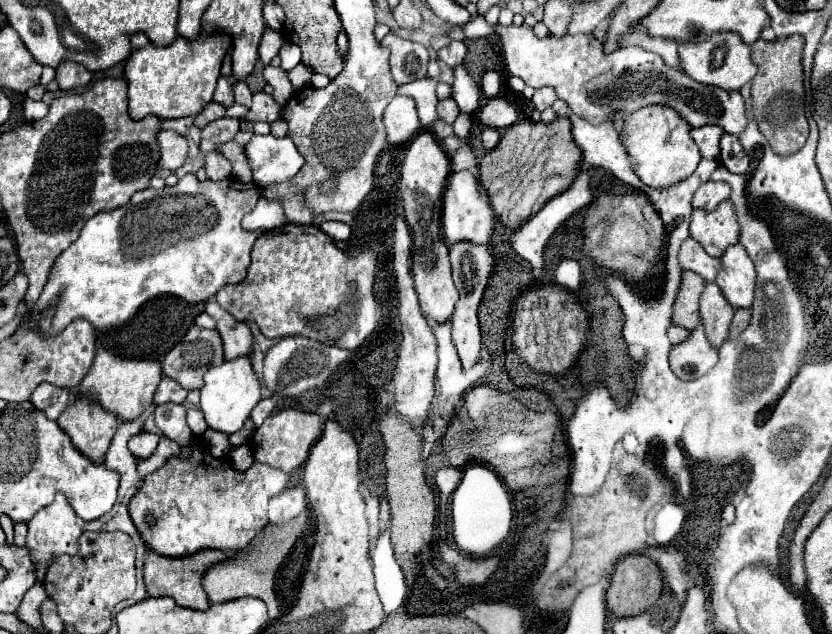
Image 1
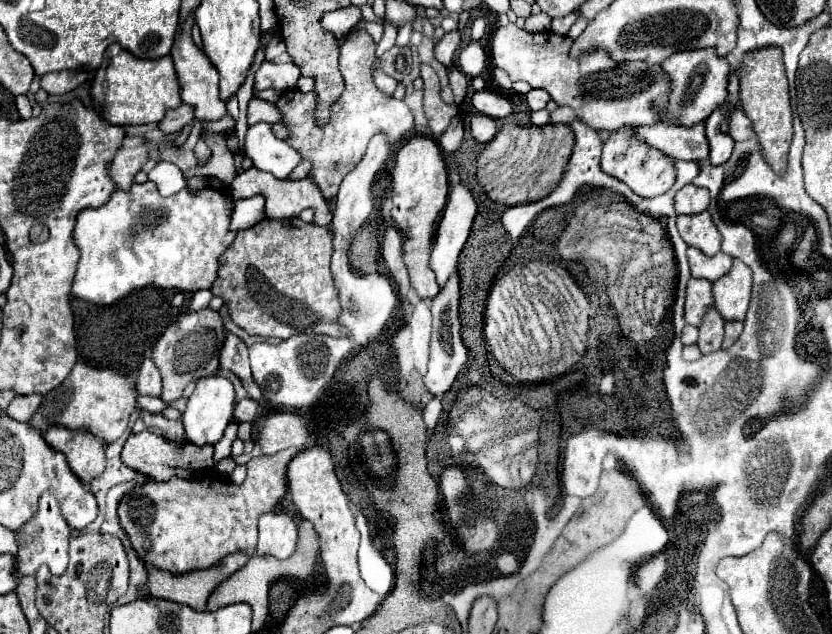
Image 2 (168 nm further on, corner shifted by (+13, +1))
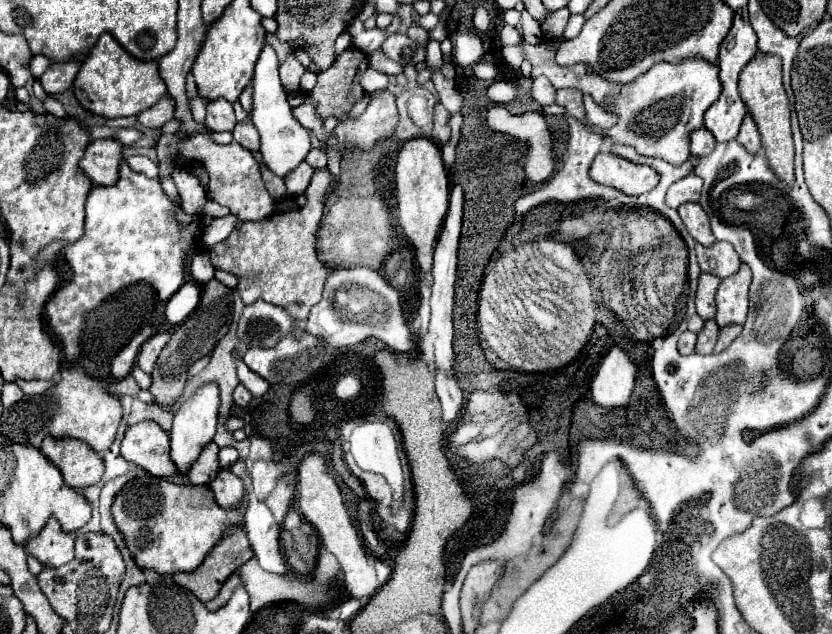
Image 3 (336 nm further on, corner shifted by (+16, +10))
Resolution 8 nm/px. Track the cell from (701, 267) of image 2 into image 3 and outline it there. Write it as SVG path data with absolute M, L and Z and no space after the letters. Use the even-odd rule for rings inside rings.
M716 242L710 248L696 244L696 254L698 254L698 264L702 272L714 274L718 278L732 276L740 268L740 258L732 248L732 244L728 242Z

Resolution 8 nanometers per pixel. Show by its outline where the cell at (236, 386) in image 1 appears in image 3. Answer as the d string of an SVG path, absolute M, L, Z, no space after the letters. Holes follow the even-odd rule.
M206 384L198 388L198 392L184 402L176 414L174 414L174 426L170 430L170 460L174 462L178 474L184 478L190 470L190 466L196 462L200 452L212 442L216 434L216 422L218 422L218 388L216 384Z

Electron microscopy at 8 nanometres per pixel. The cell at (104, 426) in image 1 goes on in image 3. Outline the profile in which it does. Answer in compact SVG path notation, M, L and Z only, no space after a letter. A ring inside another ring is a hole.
M48 438L40 452L62 472L64 482L70 488L88 488L102 480L102 458L80 440Z

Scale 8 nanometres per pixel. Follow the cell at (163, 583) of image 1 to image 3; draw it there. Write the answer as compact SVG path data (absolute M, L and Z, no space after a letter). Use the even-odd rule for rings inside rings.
M228 526L228 528L224 530L222 540L208 552L208 556L204 558L204 562L202 562L196 570L192 570L192 572L174 574L174 582L180 584L180 586L184 586L184 588L188 588L198 600L208 602L208 600L212 600L212 598L220 592L220 588L222 588L222 584L226 582L226 578L228 578L234 570L238 570L242 564L246 564L252 556L254 556L254 554L252 554L252 548L250 548L250 544L248 544L248 536L246 536L246 532L244 532L244 526Z

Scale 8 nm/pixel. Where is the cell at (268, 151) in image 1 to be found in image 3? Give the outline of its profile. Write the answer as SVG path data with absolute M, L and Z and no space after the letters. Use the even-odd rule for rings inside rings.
M266 44L262 48L262 54L256 62L252 90L254 90L254 108L252 108L252 124L256 124L260 132L260 154L264 158L264 164L280 178L286 178L288 172L292 172L312 150L310 134L300 122L294 118L292 108L288 104L288 94L282 88L280 76L278 76L278 58L274 54L274 48Z

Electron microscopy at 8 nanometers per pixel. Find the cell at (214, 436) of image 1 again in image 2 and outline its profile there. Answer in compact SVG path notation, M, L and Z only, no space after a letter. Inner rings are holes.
M143 431L137 435L129 435L129 439L123 447L123 453L121 453L121 461L127 467L131 467L131 469L135 469L147 477L153 477L155 481L167 481L173 475L191 479L195 475L195 471L213 467L213 445L203 445L203 447L191 445L191 443L185 443L185 445L173 443L171 445L161 435L155 435L151 431Z

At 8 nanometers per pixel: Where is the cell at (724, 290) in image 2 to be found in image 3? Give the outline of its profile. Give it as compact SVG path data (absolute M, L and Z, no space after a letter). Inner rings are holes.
M746 264L740 266L736 276L728 276L720 282L716 292L716 324L720 328L732 324L744 324L748 314L748 286L752 280L752 272Z

